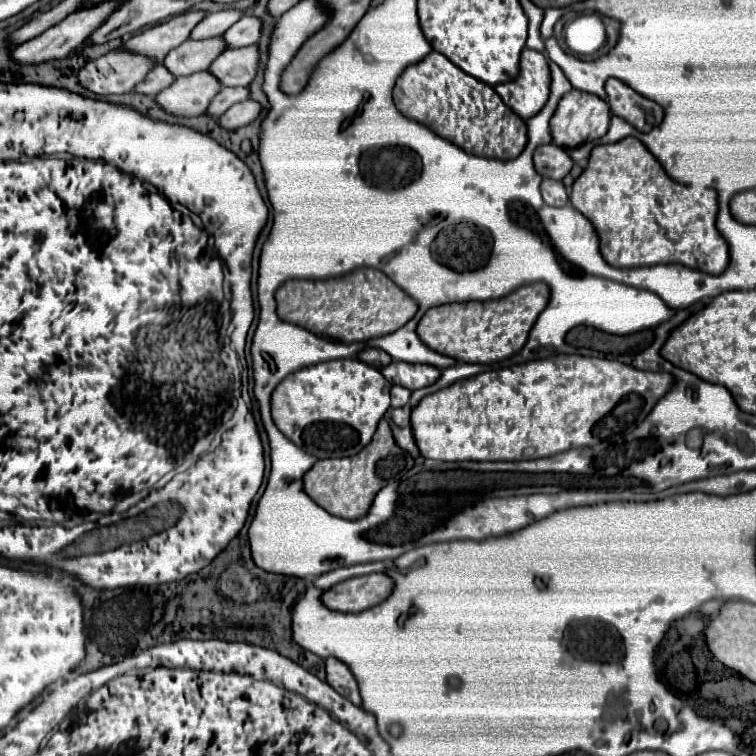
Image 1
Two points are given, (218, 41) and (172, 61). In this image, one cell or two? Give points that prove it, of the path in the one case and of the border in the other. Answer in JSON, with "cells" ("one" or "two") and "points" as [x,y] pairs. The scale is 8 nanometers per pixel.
{"cells":"one","points":[[189,68]]}

